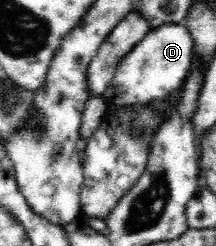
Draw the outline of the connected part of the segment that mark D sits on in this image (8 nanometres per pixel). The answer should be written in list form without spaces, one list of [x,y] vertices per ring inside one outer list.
[[[162,24],[151,29],[142,42],[136,44],[118,64],[104,99],[110,106],[150,105],[173,98],[181,88],[195,57],[194,41],[184,24]]]

